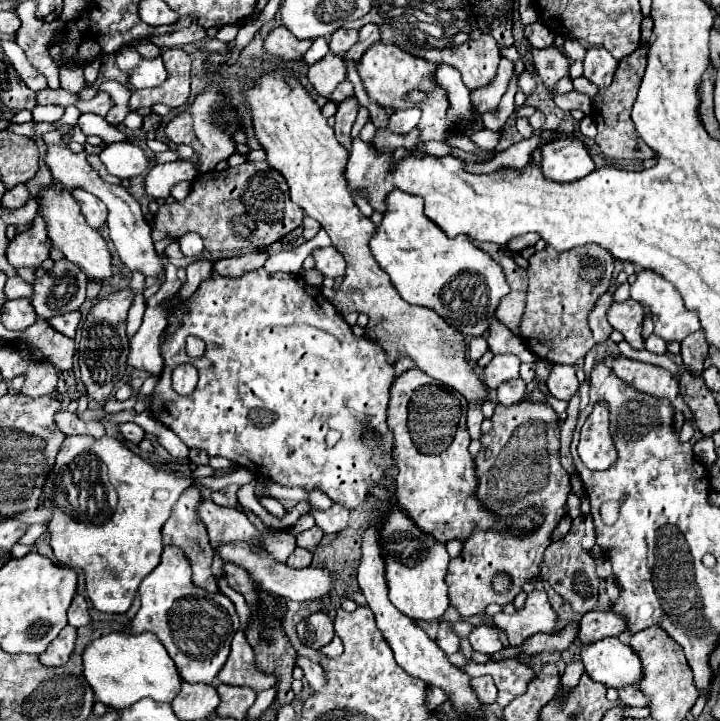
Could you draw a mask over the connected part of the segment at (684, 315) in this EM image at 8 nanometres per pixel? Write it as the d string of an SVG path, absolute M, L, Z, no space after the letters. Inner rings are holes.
M648 269L638 271L636 281L632 283L632 289L630 289L630 297L634 301L646 305L648 311L656 317L656 321L654 321L654 335L662 337L666 343L672 343L672 341L682 343L682 339L686 339L690 333L700 329L698 315L694 311L686 311L686 307L682 303L682 297L676 291L676 287L668 279L664 279L660 273L656 273L656 271L648 271Z

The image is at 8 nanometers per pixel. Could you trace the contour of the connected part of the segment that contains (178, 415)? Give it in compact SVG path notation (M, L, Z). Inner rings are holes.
M264 267L248 271L242 277L224 277L214 271L206 281L200 283L200 287L186 301L186 313L184 313L180 327L166 339L160 339L160 353L164 359L164 369L152 391L150 411L156 421L160 421L168 429L172 429L190 449L202 449L210 457L226 457L232 463L246 467L254 475L256 473L268 475L264 479L272 479L274 483L280 483L280 485L302 487L306 491L318 487L332 501L344 505L346 509L362 507L366 501L366 495L368 495L368 487L384 485L386 467L394 467L392 457L390 457L390 447L392 447L394 439L390 435L390 429L386 427L386 407L388 407L388 399L390 399L390 385L394 383L394 367L390 363L386 363L386 355L376 343L370 343L370 339L366 339L366 337L354 337L350 325L334 309L334 305L322 295L322 291L318 287L308 285L300 275L284 273L284 271L268 273ZM188 335L194 335L206 343L206 351L202 357L196 357L196 359L188 357L188 353L186 353ZM182 363L194 365L200 373L200 381L198 381L194 393L188 397L182 397L172 389L172 371L176 365L182 365Z

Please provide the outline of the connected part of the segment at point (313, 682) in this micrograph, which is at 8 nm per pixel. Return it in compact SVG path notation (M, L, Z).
M298 657L296 667L300 667L304 671L306 681L312 687L312 691L320 691L324 687L324 671L322 671L322 667L318 663L310 661L308 657Z

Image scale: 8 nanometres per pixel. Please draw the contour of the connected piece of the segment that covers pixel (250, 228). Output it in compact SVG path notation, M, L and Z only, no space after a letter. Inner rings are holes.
M246 161L238 167L200 173L192 181L192 191L184 201L160 205L152 229L152 239L158 241L166 235L180 237L194 231L204 239L204 247L210 253L226 253L230 249L234 251L252 247L262 249L300 227L302 219L304 211L290 201L288 183L284 177L268 167L266 161Z

